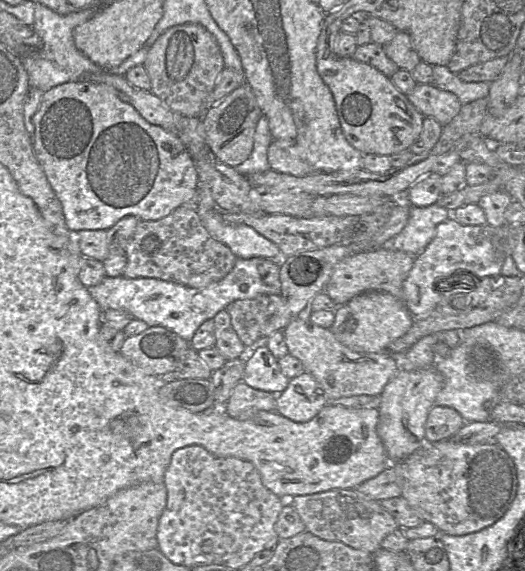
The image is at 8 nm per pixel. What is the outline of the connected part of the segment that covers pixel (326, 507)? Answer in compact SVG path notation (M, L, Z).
M332 489L309 495L293 496L291 506L298 513L305 531L326 541L338 541L349 547L375 553L382 541L400 528L395 518L379 501L365 497L355 489Z

